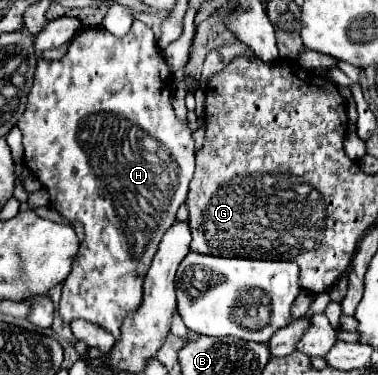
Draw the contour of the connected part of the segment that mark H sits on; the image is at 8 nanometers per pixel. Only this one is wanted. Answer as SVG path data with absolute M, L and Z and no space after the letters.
M134 21L132 29L124 37L116 37L116 35L108 33L106 29L84 29L72 39L68 53L60 61L48 61L42 57L38 59L38 67L36 67L36 75L34 75L34 87L30 89L26 111L24 111L22 119L18 121L18 127L24 135L24 161L26 161L28 169L48 189L52 207L56 211L60 207L60 215L64 219L80 221L84 225L84 233L86 233L84 241L82 241L82 249L78 251L78 255L74 259L70 277L62 285L62 297L60 297L58 313L60 313L62 321L66 321L66 323L72 323L74 319L92 321L92 323L104 327L106 331L110 331L114 335L114 339L118 339L118 335L120 335L122 319L126 319L126 315L134 313L136 307L142 305L142 283L144 283L146 271L150 269L150 263L152 263L152 257L154 257L156 247L160 243L160 237L170 227L170 223L174 223L178 207L186 201L188 183L190 183L192 173L194 173L192 131L186 125L182 125L174 115L174 107L170 101L172 91L166 83L166 77L170 77L170 69L168 69L160 49L156 47L156 37L154 37L152 29L148 25L144 25L142 21Z

